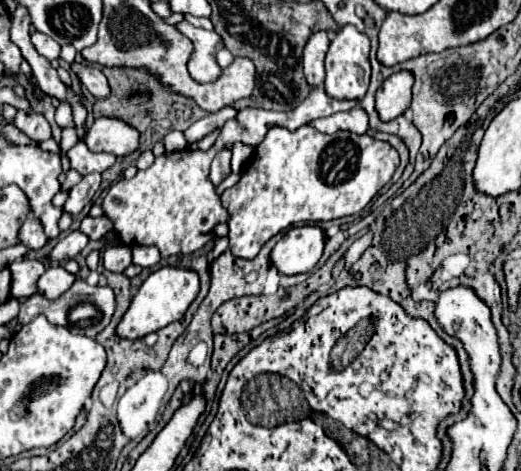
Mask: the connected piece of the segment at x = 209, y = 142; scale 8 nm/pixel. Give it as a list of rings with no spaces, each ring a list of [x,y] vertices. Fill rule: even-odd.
[[[217,128],[217,130],[213,130],[211,134],[207,134],[205,138],[201,138],[199,142],[193,142],[193,144],[189,144],[187,148],[189,148],[189,150],[209,150],[209,148],[215,144],[215,140],[219,138],[219,132],[221,132],[221,130]]]

